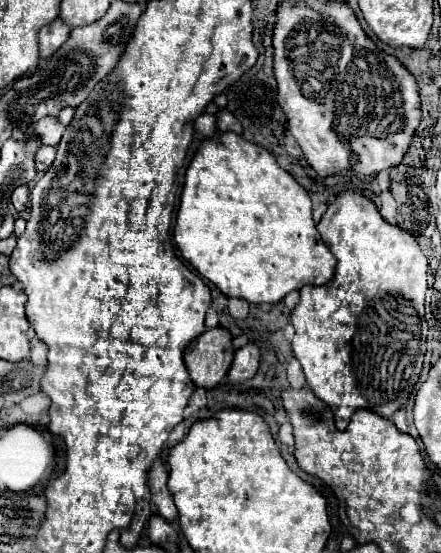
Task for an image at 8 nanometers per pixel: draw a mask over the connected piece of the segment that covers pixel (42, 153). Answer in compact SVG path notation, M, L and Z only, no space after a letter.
M40 146L40 148L38 148L38 152L36 152L36 156L34 156L36 170L46 172L46 170L52 166L54 156L56 156L56 148L52 148L52 146Z

